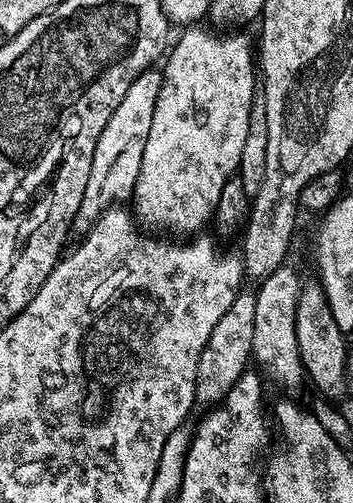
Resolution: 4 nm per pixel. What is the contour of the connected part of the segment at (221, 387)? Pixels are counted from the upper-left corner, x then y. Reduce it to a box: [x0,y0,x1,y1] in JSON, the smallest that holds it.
[195,291,257,407]

